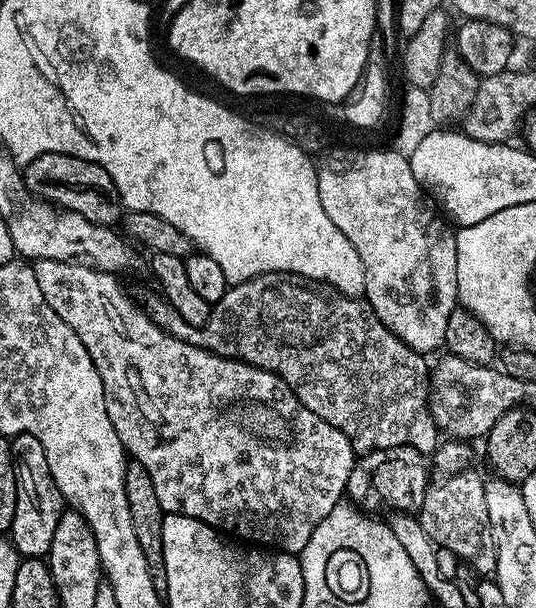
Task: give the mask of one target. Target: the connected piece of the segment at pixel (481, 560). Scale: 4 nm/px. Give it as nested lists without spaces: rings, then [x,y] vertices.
[[[468,467],[455,471],[439,479],[436,485],[435,482],[428,484],[425,503],[421,503],[417,516],[425,535],[429,535],[440,550],[460,557],[465,564],[472,565],[479,575],[491,575],[495,571],[497,551],[486,507],[485,477],[474,473],[473,469]]]

